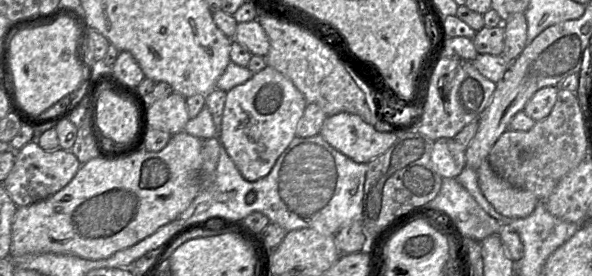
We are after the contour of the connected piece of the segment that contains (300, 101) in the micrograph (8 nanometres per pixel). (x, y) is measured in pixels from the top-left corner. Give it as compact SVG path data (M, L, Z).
M269 65L258 73L254 73L245 83L227 92L219 141L244 179L254 182L271 172L280 155L296 137L296 128L306 106L305 97L292 81Z

